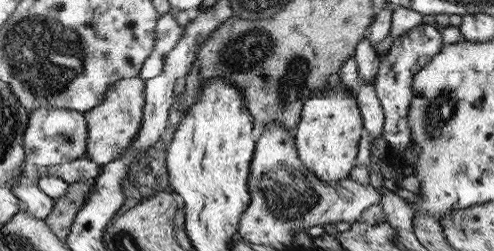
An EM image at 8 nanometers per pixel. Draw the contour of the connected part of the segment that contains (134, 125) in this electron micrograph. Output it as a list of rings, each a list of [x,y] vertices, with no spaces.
[[[130,78],[115,83],[102,105],[86,112],[90,124],[90,146],[87,157],[102,166],[109,165],[126,155],[137,139],[146,119],[147,79]]]

